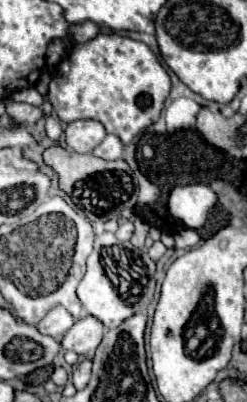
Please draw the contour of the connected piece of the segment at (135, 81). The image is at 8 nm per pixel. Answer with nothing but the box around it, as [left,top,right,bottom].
[49,33,171,145]

